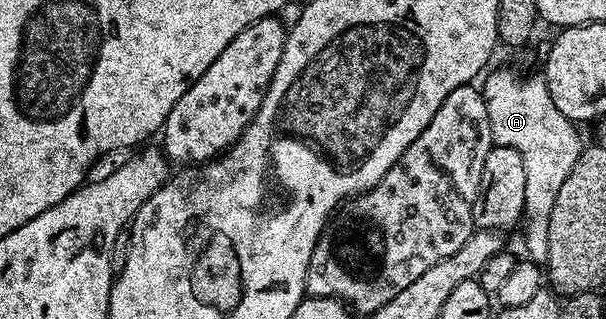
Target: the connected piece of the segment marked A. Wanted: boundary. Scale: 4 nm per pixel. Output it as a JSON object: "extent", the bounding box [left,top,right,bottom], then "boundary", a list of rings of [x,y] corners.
{"extent":[481,70,584,266],"boundary":[[[496,70],[488,76],[483,79],[481,93],[488,110],[491,143],[495,147],[508,146],[516,150],[524,161],[524,244],[527,259],[542,266],[548,258],[548,215],[560,187],[564,186],[569,171],[582,153],[584,142],[580,140],[577,125],[562,115],[552,102],[541,75],[520,81],[510,70]]]}

